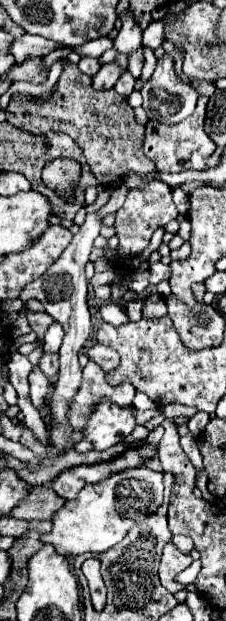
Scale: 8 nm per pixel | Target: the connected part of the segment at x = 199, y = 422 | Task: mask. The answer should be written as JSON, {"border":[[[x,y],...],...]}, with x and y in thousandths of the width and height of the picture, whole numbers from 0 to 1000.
{"border":[[[881,662],[863,671],[845,671],[845,678],[827,681],[827,688],[836,688],[845,697],[872,704],[872,700],[898,697],[898,691],[916,688],[916,681],[925,681],[925,668],[898,665],[898,662]]]}

